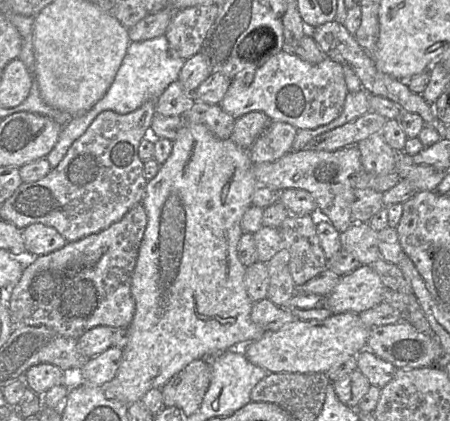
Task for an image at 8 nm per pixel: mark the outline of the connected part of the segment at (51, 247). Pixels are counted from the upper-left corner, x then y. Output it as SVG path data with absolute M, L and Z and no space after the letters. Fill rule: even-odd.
M34 223L22 230L27 253L30 257L47 255L61 249L66 239L53 227Z

